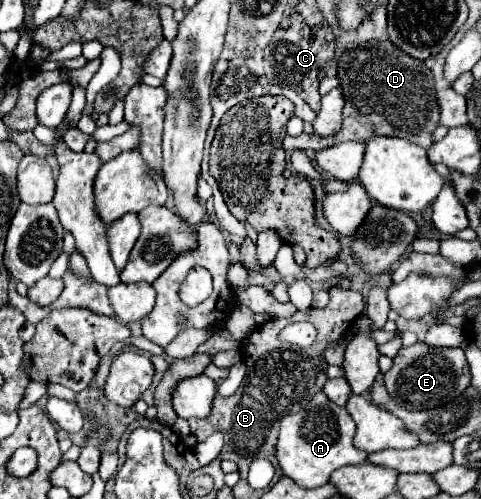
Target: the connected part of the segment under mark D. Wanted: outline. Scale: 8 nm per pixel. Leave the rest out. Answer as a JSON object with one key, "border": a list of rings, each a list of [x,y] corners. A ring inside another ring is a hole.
{"border":[[[390,40],[366,42],[362,46],[352,46],[338,60],[338,78],[344,94],[344,120],[338,134],[320,138],[316,134],[286,136],[284,150],[324,150],[346,140],[366,142],[372,134],[382,136],[404,136],[414,144],[428,148],[432,144],[432,132],[440,120],[440,106],[436,96],[436,86],[430,68],[424,60],[412,58],[402,52]]]}

